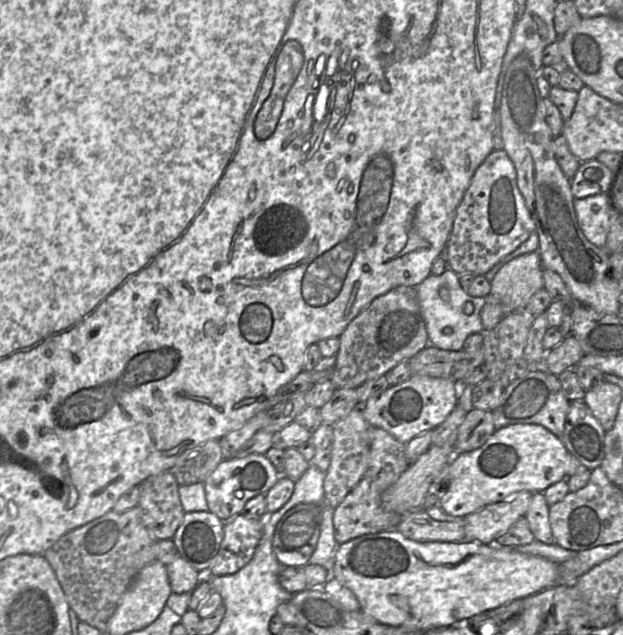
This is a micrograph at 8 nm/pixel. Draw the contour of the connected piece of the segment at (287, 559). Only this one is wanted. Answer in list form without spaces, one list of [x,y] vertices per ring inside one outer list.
[[[304,503],[282,516],[272,539],[273,552],[282,566],[303,567],[308,564],[320,535],[321,512],[321,506]]]

